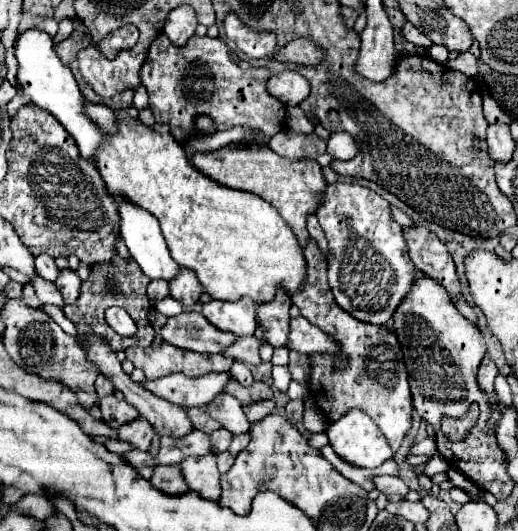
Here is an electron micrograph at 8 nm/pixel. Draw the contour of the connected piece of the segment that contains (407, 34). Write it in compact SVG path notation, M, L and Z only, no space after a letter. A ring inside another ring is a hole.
M406 22L406 26L402 28L402 34L404 34L404 38L410 40L414 46L422 46L422 48L430 48L430 46L432 46L432 40L430 40L426 34L422 34L418 28L414 28L410 22Z

